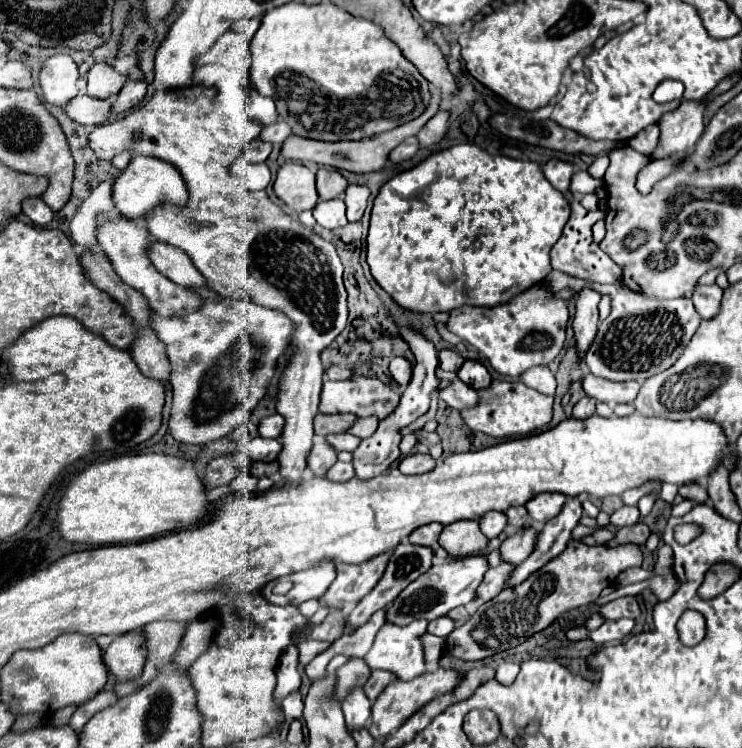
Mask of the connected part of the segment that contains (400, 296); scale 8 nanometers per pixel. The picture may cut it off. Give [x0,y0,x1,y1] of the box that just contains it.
[366,143,568,313]

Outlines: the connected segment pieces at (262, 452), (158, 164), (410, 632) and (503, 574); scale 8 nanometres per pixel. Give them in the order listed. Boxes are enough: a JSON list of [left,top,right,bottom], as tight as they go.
[[236,437,280,461],[114,155,188,223],[366,619,428,679],[476,563,514,601]]

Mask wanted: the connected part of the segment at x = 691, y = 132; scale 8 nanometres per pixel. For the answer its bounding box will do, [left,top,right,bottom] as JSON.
[656,99,706,157]

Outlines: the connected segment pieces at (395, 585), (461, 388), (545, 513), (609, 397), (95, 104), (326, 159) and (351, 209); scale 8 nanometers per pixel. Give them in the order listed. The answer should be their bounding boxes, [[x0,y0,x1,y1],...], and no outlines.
[[346,543,432,633],[440,379,476,411],[526,493,566,523],[582,373,640,405],[64,95,112,125],[282,93,440,173],[344,185,370,223]]

